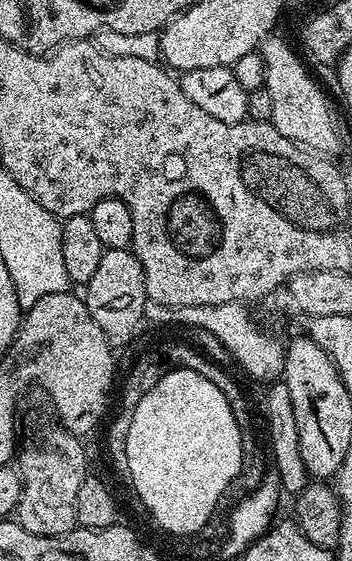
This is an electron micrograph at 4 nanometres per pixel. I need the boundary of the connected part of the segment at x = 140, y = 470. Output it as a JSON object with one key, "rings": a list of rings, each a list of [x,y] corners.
{"rings":[[[183,369],[166,373],[166,377],[162,377],[162,381],[158,381],[158,385],[154,385],[154,389],[150,389],[150,393],[142,397],[142,401],[138,401],[138,409],[134,409],[134,421],[130,421],[130,433],[126,433],[126,460],[143,510],[148,515],[152,514],[153,521],[162,530],[169,531],[170,534],[176,535],[175,537],[195,536],[197,532],[204,530],[212,512],[212,491],[220,491],[220,483],[228,483],[228,467],[236,467],[234,453],[236,453],[236,427],[228,427],[228,411],[220,399],[220,391],[216,387],[205,385],[204,379],[196,379],[193,371]]]}

